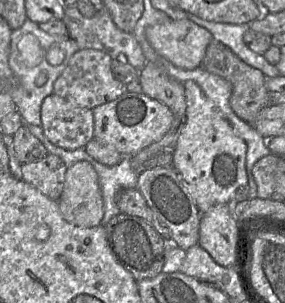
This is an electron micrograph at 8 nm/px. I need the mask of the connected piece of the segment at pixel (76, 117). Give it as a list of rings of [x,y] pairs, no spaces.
[[[53,93],[42,102],[41,127],[48,140],[58,147],[69,151],[85,148],[94,138],[93,111]]]

